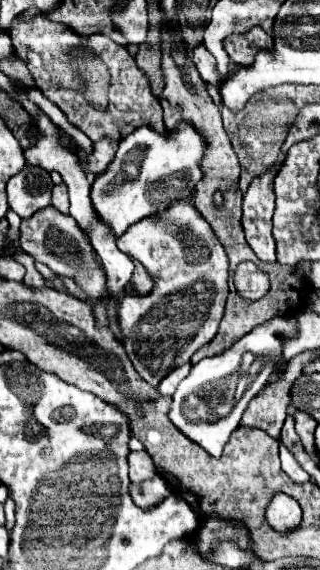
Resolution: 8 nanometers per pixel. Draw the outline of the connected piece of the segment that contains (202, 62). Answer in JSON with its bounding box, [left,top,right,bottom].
[193,43,221,87]

